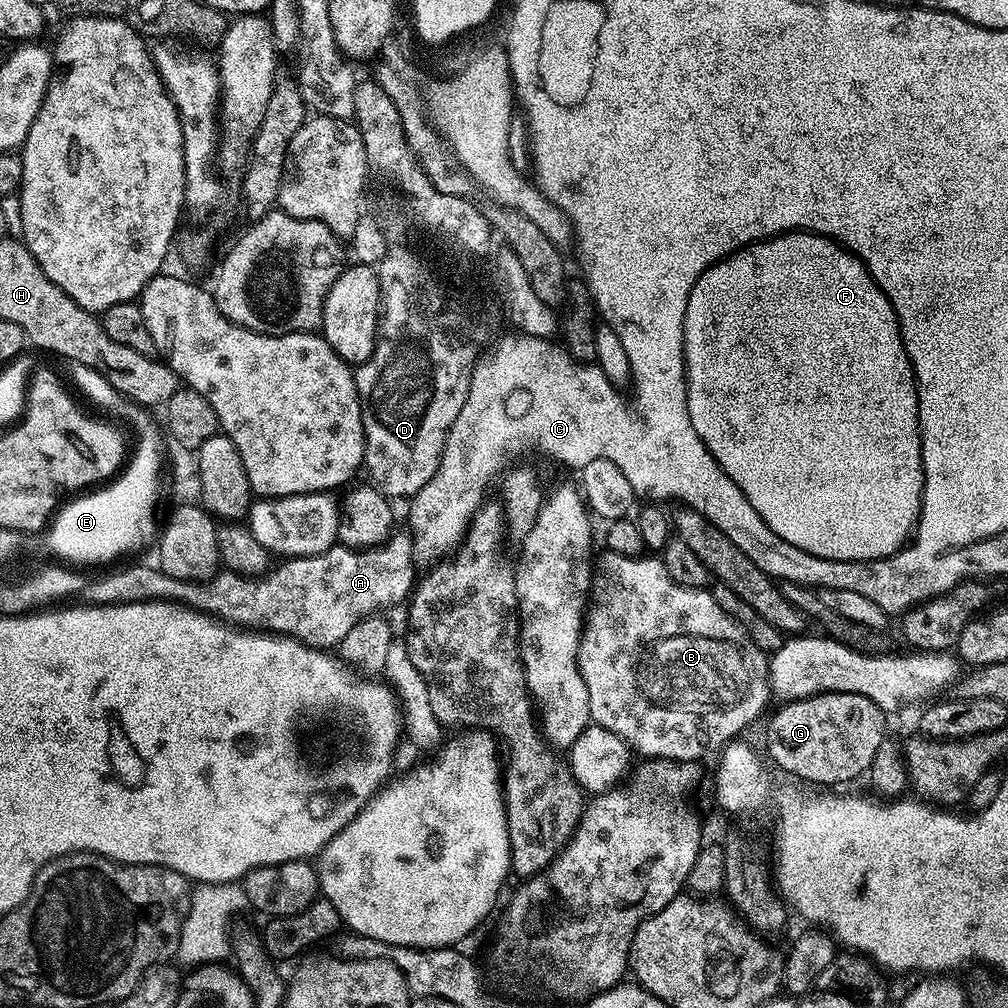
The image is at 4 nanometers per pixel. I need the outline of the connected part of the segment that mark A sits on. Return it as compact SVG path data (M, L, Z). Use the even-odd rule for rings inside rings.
M407 531L391 533L382 545L367 549L347 548L341 544L329 547L320 555L287 559L282 565L271 567L257 574L219 569L207 580L193 585L191 607L203 611L225 623L246 630L267 631L291 636L312 647L331 648L354 628L360 620L404 601L411 595L416 582L416 566L413 560L412 537Z

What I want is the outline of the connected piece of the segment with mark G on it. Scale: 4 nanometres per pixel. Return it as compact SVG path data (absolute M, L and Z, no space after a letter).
M822 692L819 696L807 696L801 700L790 700L779 705L780 709L768 720L768 756L784 772L797 776L797 781L812 786L840 786L847 780L863 777L874 762L874 753L886 739L883 708L870 698L849 692Z

